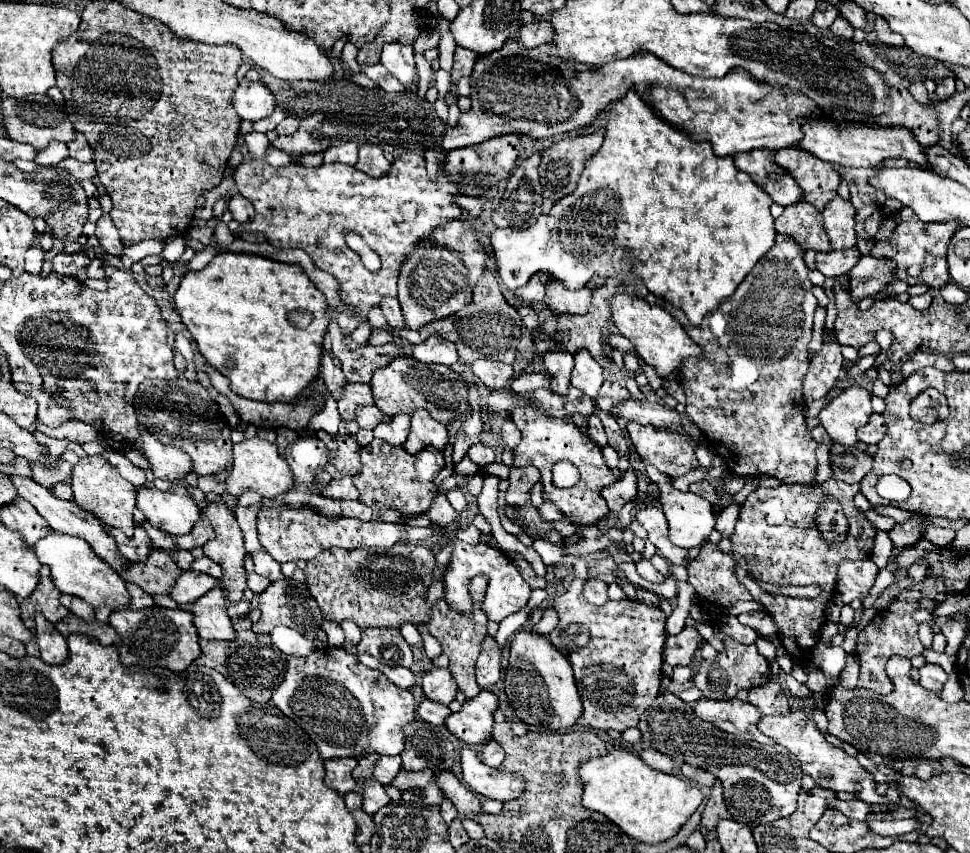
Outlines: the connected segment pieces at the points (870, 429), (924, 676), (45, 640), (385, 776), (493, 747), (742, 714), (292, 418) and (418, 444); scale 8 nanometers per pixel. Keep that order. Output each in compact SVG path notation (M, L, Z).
M873 414L867 420L867 424L857 430L857 436L859 436L859 440L863 440L867 444L879 444L883 440L885 432L887 432L887 426L885 426L883 416L881 414Z
M925 664L921 670L921 678L919 678L919 684L931 692L941 692L943 684L947 682L947 672L937 666L937 664Z
M45 632L37 636L37 644L41 650L41 660L47 664L63 664L69 656L67 640L59 632Z
M383 756L379 760L379 764L375 766L375 772L373 772L373 778L383 784L383 786L389 786L393 784L395 776L399 774L401 770L401 756Z
M491 740L491 742L487 742L487 744L481 748L481 752L479 752L481 762L485 762L487 766L493 766L493 768L499 768L499 766L501 766L503 756L505 756L503 748L499 748L493 740Z
M701 698L695 704L695 714L701 720L707 720L715 724L719 730L741 736L743 740L755 740L761 744L775 744L771 738L761 734L757 730L757 722L761 720L759 708L755 708L749 702L741 700L727 700L727 702L713 702L707 698Z
M207 366L207 374L209 374L209 378L211 378L213 388L215 388L219 394L225 394L225 396L231 400L231 404L235 406L235 410L237 410L237 414L239 414L239 418L241 418L237 430L245 430L249 424L253 424L253 426L257 426L257 428L273 428L273 430L285 426L285 428L293 428L295 432L301 432L301 430L307 428L309 418L325 408L325 400L327 400L327 396L323 396L318 392L314 392L295 405L265 404L265 402L253 402L253 400L247 400L247 398L239 398L239 396L235 396L235 394L231 392L231 388L229 388L229 380L227 380L223 374L219 374L219 372L217 372L215 368L211 368L211 366Z
M419 410L411 416L411 432L403 446L409 454L417 454L429 446L437 450L445 450L447 444L449 444L447 426L435 422L425 410Z

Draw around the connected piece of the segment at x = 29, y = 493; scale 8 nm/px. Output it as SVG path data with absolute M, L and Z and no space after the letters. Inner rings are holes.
M11 476L11 482L15 484L19 496L25 498L27 502L31 502L31 506L35 506L35 510L37 510L37 512L51 524L51 528L53 528L55 532L73 534L73 536L83 538L85 542L89 542L89 546L93 548L93 552L95 552L103 562L107 562L109 566L113 566L115 572L123 572L123 568L127 568L127 560L119 554L113 536L109 536L109 534L105 532L105 528L101 526L101 522L99 522L95 516L91 516L89 512L83 512L73 500L59 500L59 498L55 498L49 490L45 490L43 486L35 484L35 482L29 480L29 478Z

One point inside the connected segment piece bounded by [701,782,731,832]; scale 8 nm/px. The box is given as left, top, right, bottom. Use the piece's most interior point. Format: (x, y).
(715, 810)

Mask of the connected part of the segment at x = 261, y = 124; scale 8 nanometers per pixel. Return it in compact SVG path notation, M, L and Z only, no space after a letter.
M275 108L275 112L273 112L269 118L255 122L255 124L253 124L253 130L255 130L255 132L269 132L269 130L275 130L275 126L277 126L285 116L287 116L287 114L285 114L281 108Z

